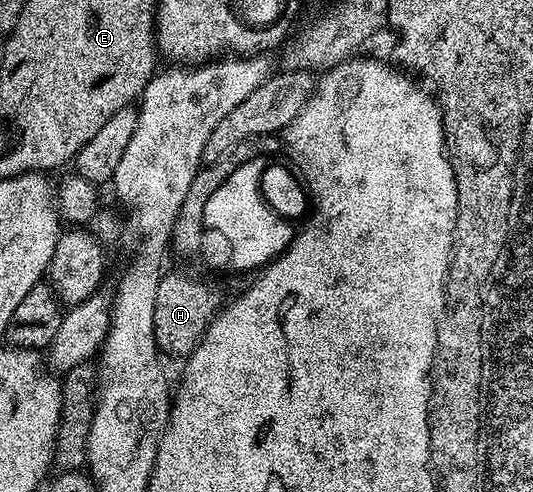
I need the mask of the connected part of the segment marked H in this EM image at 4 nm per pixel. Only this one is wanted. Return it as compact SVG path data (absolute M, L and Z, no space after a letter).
M163 273L156 288L156 312L154 313L154 335L159 351L170 354L189 354L198 347L206 329L214 321L220 309L218 290L209 286L194 274Z

